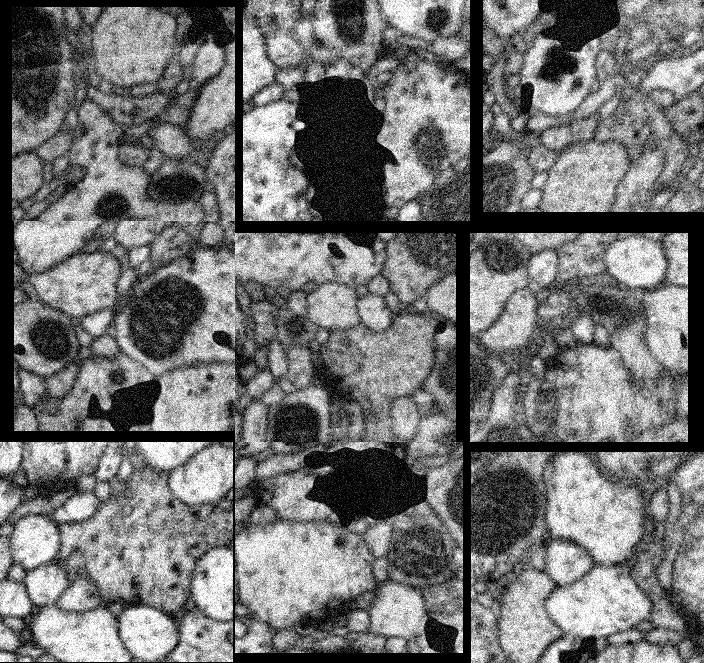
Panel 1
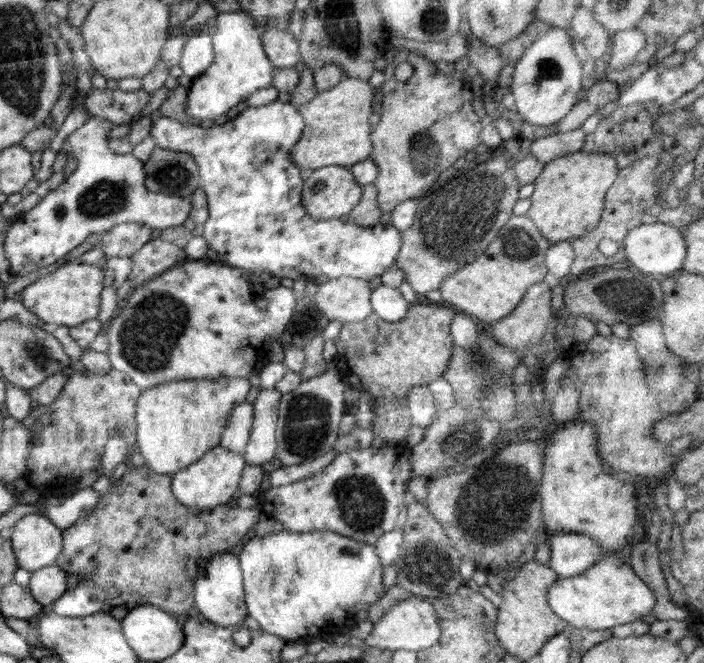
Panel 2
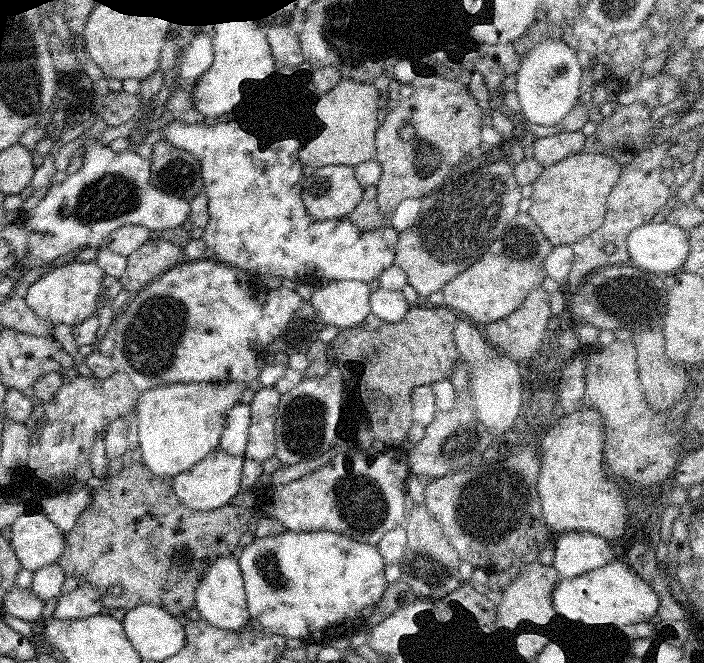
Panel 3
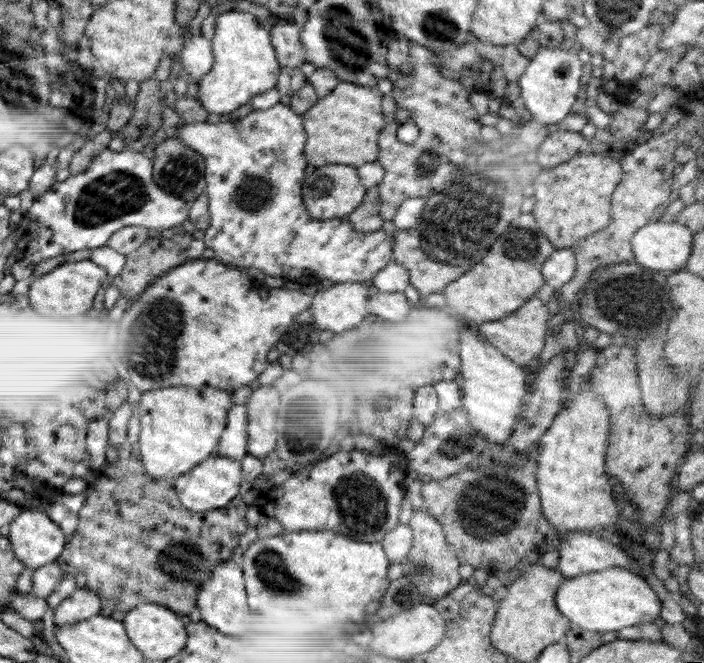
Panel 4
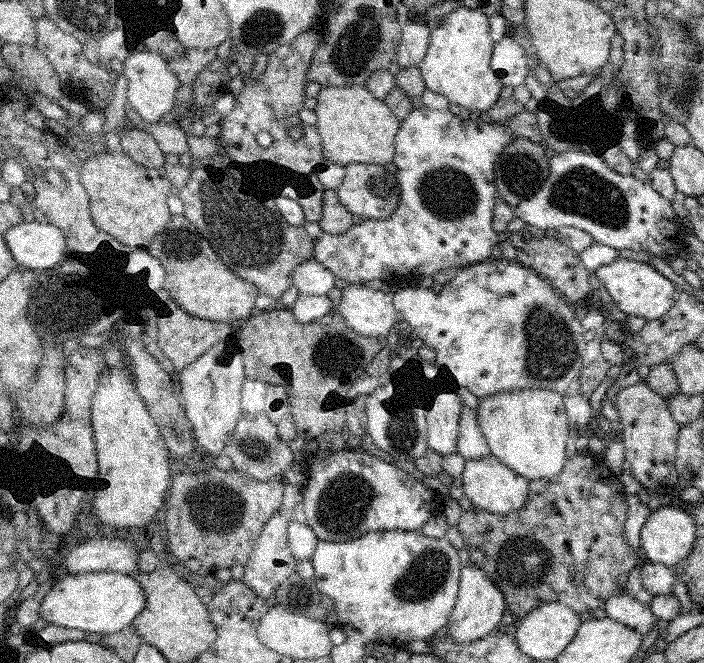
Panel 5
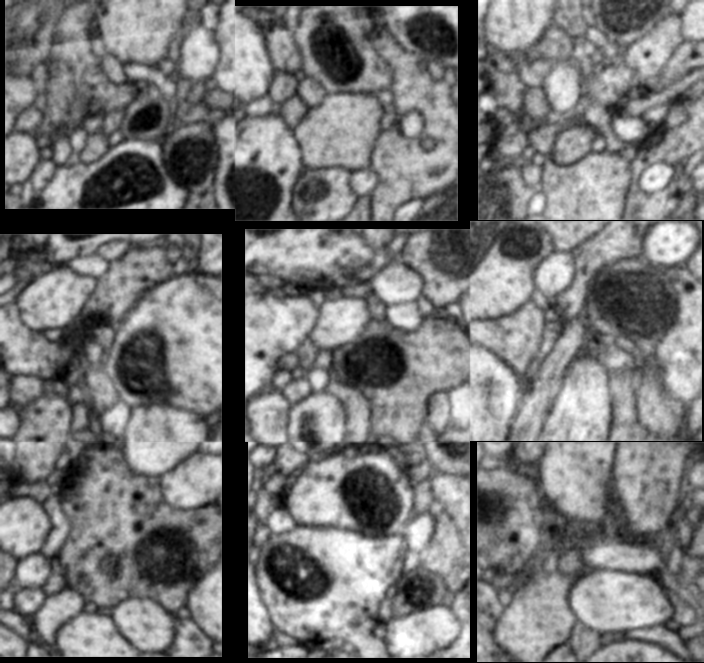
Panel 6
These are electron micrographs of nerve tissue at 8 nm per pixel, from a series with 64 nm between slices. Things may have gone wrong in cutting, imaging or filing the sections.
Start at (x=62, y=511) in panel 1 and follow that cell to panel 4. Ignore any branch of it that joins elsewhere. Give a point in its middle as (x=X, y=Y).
(x=64, y=511)

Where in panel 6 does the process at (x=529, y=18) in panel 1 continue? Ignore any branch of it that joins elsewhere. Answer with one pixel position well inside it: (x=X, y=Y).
(x=524, y=9)

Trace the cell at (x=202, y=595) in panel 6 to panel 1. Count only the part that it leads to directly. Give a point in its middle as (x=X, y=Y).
(x=215, y=589)

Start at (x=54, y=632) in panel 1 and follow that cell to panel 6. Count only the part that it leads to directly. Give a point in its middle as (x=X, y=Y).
(x=90, y=642)

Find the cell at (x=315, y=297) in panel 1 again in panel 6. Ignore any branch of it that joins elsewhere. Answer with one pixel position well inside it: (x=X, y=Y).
(x=342, y=320)

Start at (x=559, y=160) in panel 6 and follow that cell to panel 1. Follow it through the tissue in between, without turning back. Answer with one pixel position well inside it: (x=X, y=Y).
(x=558, y=139)

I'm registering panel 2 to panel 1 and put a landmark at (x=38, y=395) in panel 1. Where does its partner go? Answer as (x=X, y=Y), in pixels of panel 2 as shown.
(x=24, y=407)

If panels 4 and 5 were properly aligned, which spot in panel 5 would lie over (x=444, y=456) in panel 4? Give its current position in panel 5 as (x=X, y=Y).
(x=259, y=456)

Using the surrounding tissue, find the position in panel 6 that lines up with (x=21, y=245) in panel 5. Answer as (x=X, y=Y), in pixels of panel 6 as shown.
(x=680, y=244)

